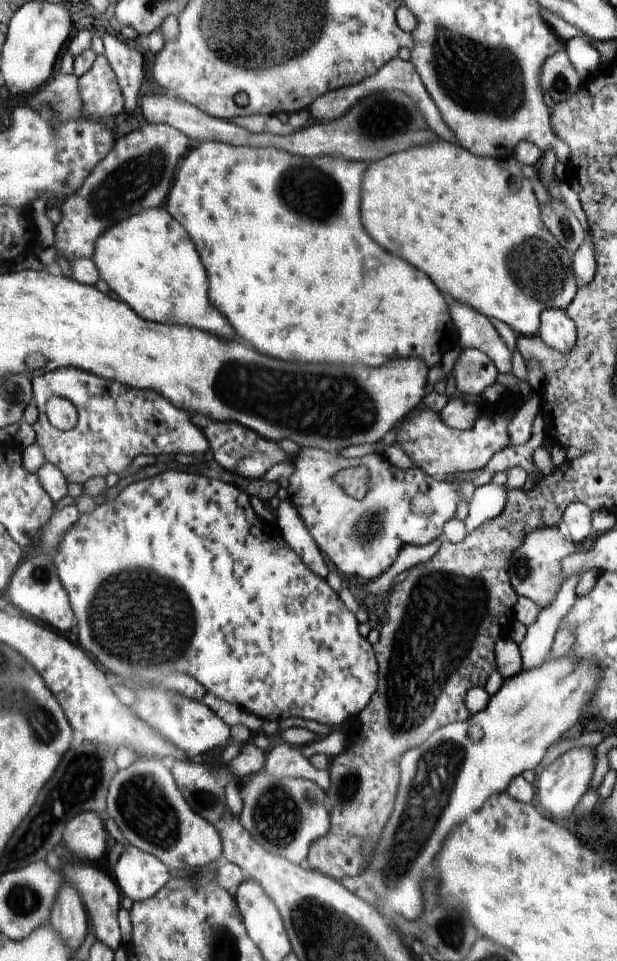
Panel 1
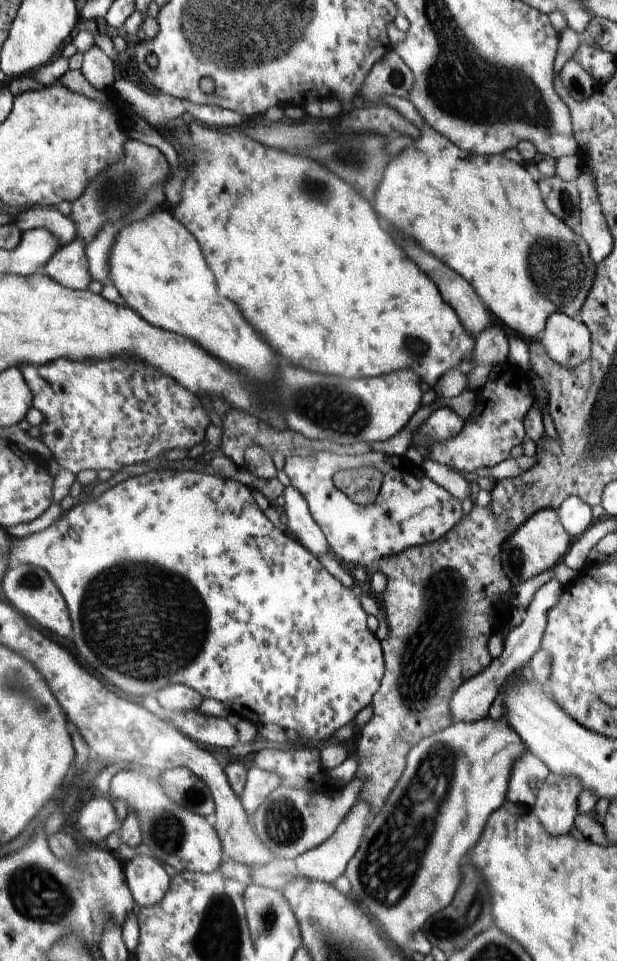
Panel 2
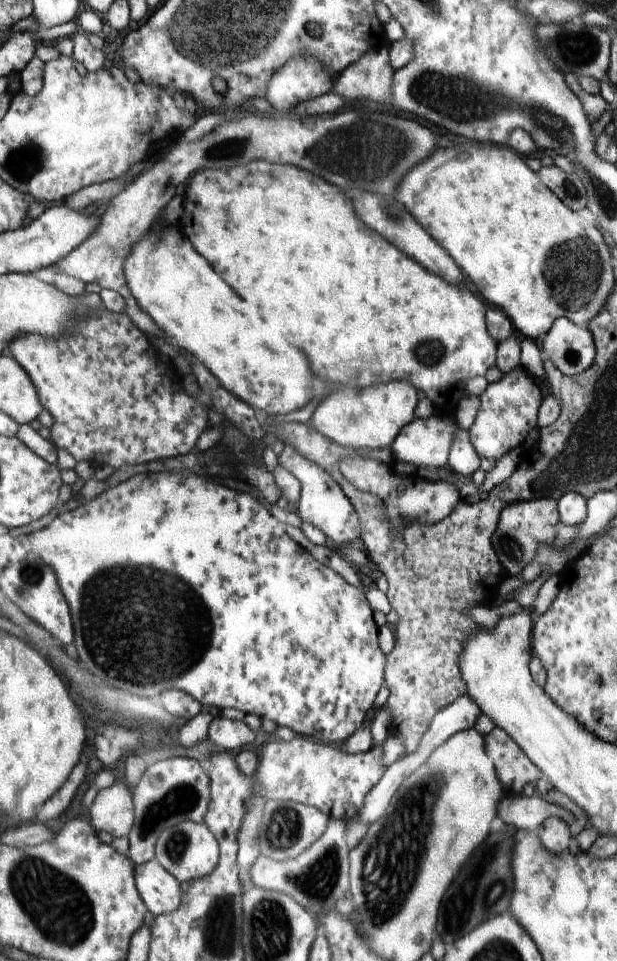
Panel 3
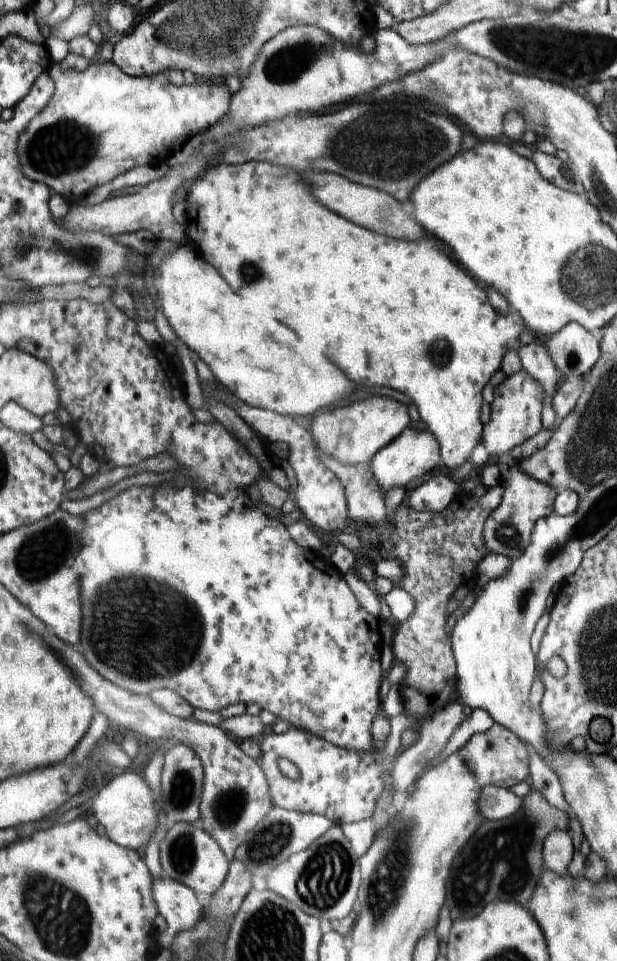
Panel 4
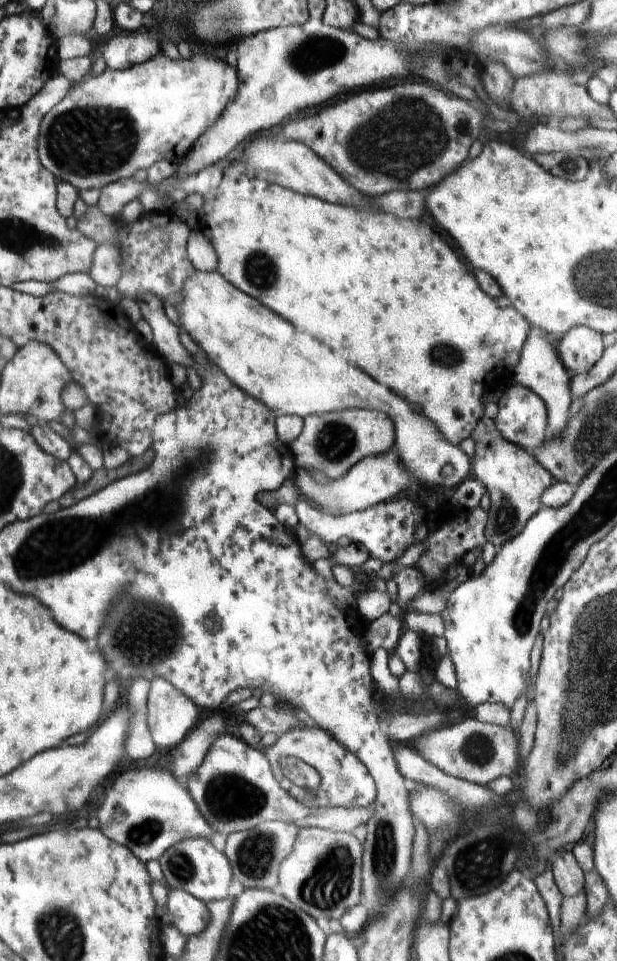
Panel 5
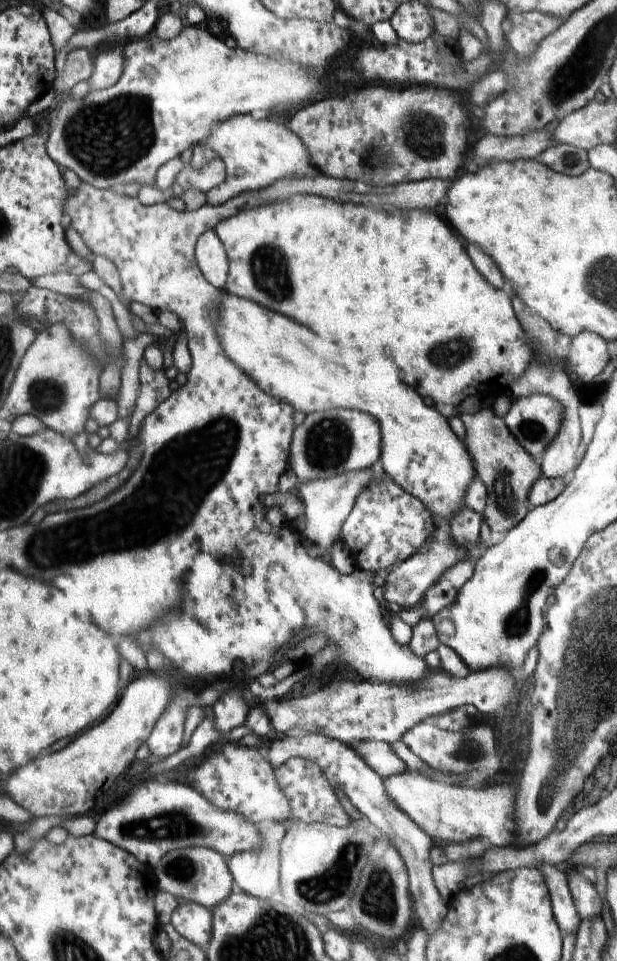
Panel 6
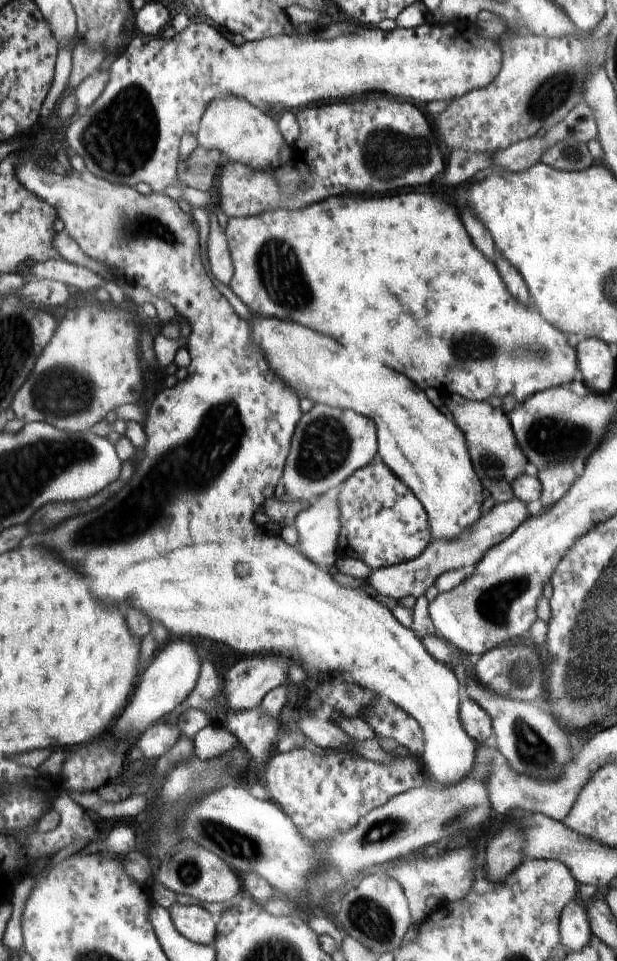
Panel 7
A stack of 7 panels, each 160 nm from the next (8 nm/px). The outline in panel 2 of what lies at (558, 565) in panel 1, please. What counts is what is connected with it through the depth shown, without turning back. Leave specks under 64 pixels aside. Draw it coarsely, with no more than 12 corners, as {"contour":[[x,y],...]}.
{"contour":[[536,511],[502,543],[503,573],[521,585],[558,565],[569,534]]}

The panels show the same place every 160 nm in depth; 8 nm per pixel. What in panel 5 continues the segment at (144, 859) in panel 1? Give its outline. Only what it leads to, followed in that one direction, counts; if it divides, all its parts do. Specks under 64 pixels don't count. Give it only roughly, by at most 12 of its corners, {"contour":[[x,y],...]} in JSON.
{"contour":[[180,889],[167,896],[171,922],[184,936],[207,927],[204,901]]}

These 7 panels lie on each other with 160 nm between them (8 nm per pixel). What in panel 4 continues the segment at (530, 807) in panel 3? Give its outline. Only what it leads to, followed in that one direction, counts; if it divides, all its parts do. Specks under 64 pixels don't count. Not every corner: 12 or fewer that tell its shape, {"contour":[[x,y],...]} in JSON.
{"contour":[[484,785],[479,809],[504,820],[522,807],[510,789]]}

